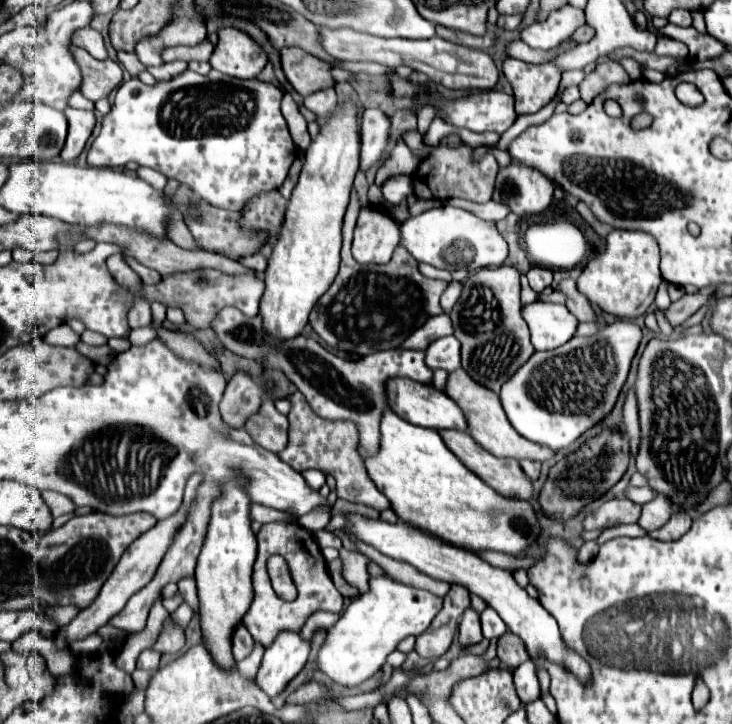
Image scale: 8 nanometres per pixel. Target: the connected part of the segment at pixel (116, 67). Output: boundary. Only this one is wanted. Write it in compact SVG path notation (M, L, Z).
M74 52L74 56L78 56L78 66L80 72L84 74L82 84L80 84L80 92L90 98L92 102L106 98L118 84L120 84L120 64L112 62L112 60L94 60L88 52Z

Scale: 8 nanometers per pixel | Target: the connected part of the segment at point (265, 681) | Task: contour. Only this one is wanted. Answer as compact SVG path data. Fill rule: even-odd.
M282 630L272 646L266 648L264 660L258 672L258 686L274 698L286 684L304 668L310 654L310 642L300 636L300 632Z

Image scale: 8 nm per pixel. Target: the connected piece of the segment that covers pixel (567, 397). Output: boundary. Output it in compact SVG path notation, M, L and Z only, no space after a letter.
M616 320L592 338L572 338L560 348L534 352L500 390L500 402L510 424L520 436L552 450L568 446L612 410L640 340L642 330L634 322Z

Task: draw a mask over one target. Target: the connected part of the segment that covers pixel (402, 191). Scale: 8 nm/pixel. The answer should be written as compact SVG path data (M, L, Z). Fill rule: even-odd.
M396 176L396 178L388 178L382 186L380 186L382 196L392 202L392 204L400 204L408 194L412 194L412 178L410 176Z

